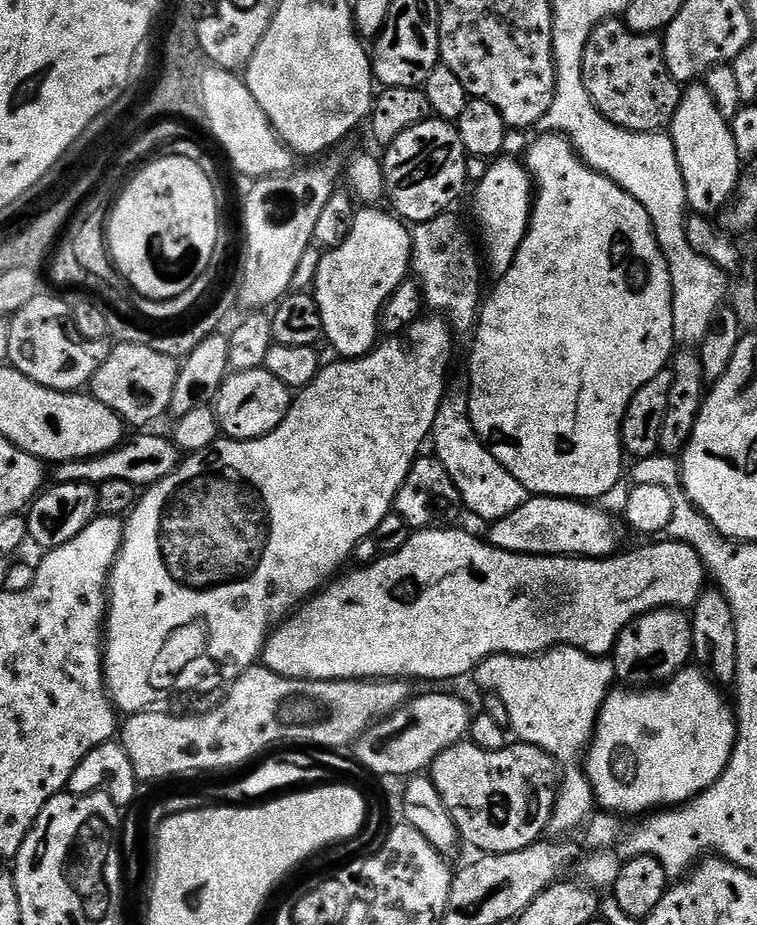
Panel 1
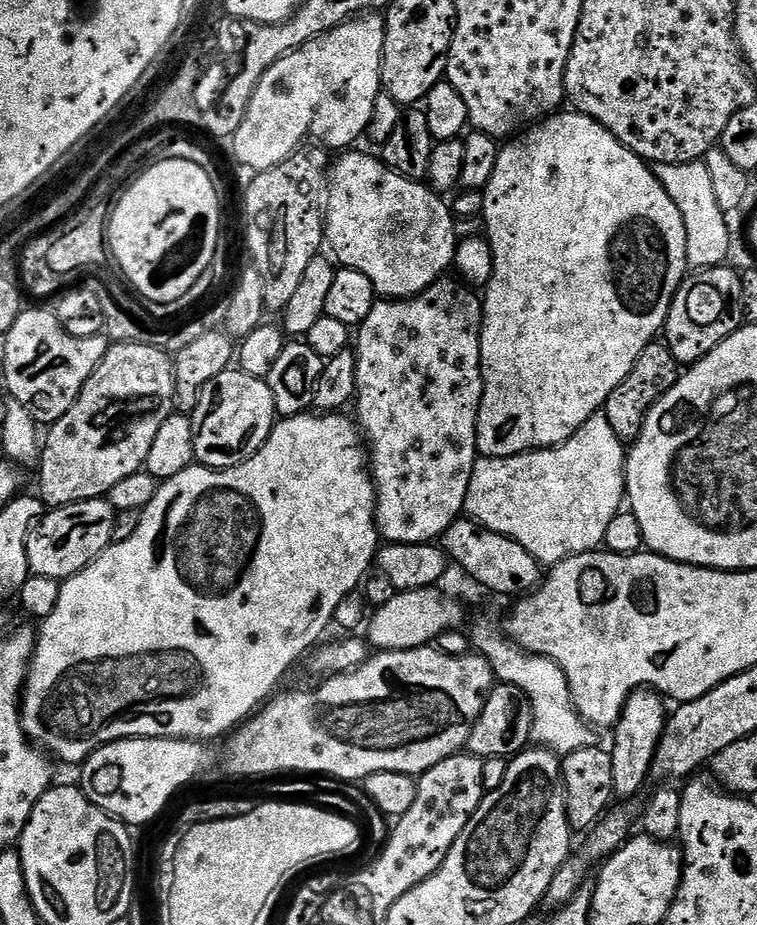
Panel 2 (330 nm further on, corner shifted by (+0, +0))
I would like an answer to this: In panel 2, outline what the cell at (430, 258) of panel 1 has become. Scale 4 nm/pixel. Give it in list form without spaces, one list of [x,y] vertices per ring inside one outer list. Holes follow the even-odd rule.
[[[441,278],[432,283],[426,291],[409,300],[377,299],[370,314],[359,325],[354,336],[356,353],[356,395],[354,397],[355,419],[361,433],[370,445],[370,467],[372,480],[376,484],[376,528],[389,544],[430,544],[439,541],[440,535],[461,519],[466,502],[466,490],[470,486],[470,474],[474,470],[478,453],[476,450],[476,423],[482,402],[482,374],[480,373],[480,331],[484,321],[484,306],[481,297],[459,279]]]

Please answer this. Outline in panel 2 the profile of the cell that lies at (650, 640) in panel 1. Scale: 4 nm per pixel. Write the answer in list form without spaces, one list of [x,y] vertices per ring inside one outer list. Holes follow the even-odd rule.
[[[640,688],[633,692],[620,720],[614,725],[616,732],[616,745],[610,748],[612,753],[612,765],[614,766],[613,793],[620,796],[636,796],[644,788],[644,783],[649,783],[652,759],[658,750],[659,742],[663,738],[665,724],[670,712],[664,709],[666,700],[661,693],[648,688]]]

